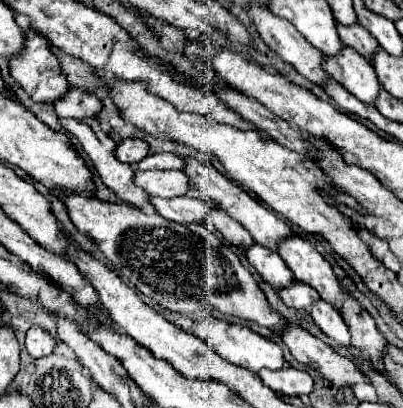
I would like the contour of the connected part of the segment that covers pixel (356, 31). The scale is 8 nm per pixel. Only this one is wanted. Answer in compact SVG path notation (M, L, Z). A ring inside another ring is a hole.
M336 23L336 25L338 25L336 29L338 29L342 43L354 47L364 59L372 61L378 41L370 35L370 31L366 31L366 27L360 27L360 25L342 25L342 23Z

